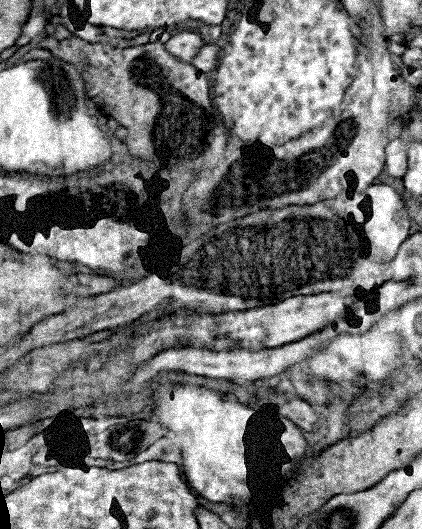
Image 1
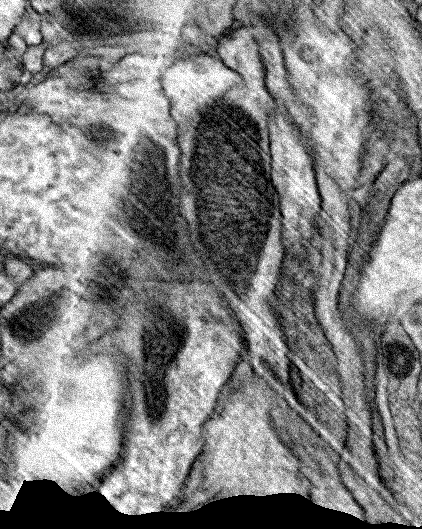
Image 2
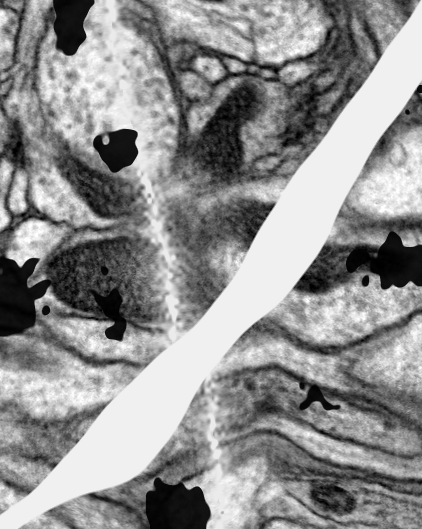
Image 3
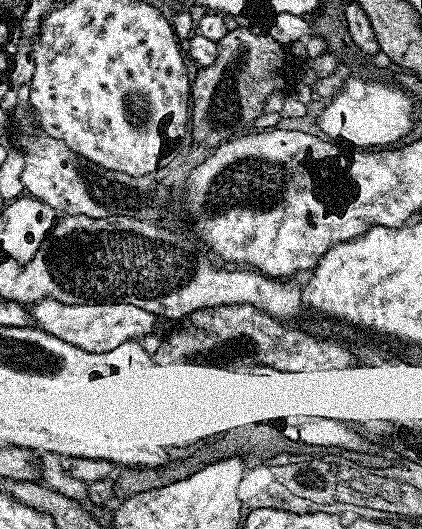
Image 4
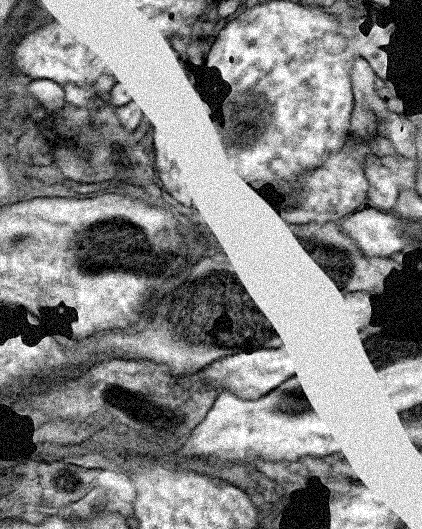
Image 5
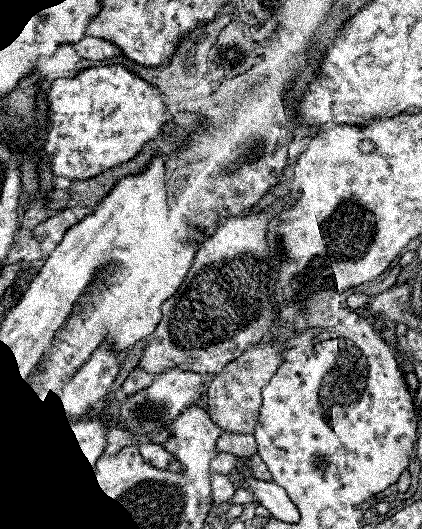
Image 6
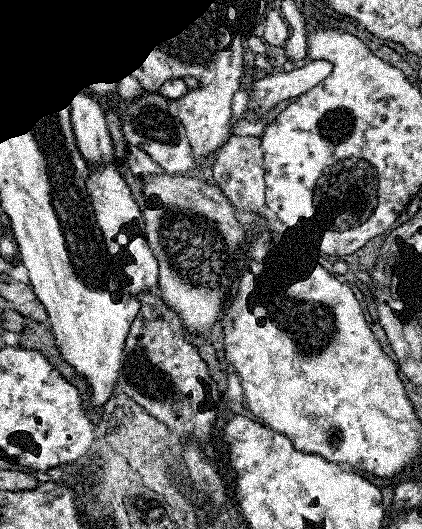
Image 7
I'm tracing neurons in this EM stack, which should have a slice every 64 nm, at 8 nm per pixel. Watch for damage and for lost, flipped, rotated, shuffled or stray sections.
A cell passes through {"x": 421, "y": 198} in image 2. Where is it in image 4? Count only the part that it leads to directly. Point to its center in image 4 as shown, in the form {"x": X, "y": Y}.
{"x": 191, "y": 524}

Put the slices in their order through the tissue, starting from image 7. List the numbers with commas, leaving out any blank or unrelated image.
7, 6, 5, 4, 3, 2, 1

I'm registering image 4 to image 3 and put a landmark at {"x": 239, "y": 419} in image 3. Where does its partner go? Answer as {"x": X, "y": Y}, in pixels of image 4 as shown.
{"x": 217, "y": 356}

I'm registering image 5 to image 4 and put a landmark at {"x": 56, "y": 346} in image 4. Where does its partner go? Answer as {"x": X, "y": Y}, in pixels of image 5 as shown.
{"x": 293, "y": 383}

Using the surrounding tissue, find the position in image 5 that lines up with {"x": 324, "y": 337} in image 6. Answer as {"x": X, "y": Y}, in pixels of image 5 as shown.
{"x": 183, "y": 209}

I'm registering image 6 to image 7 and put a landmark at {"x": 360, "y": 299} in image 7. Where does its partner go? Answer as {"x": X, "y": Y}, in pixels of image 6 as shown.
{"x": 382, "y": 274}

